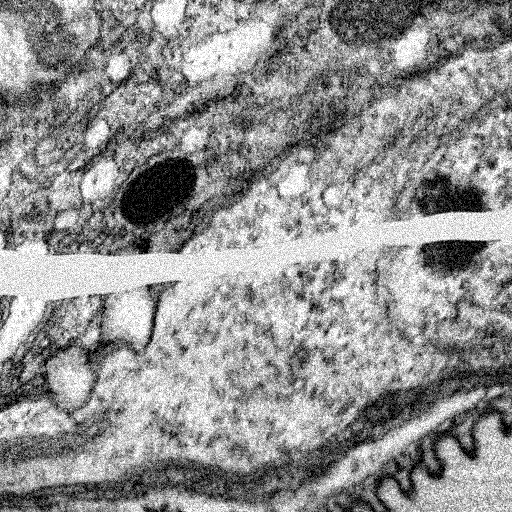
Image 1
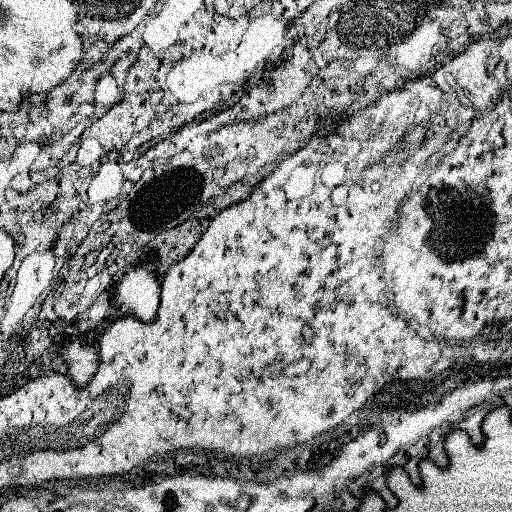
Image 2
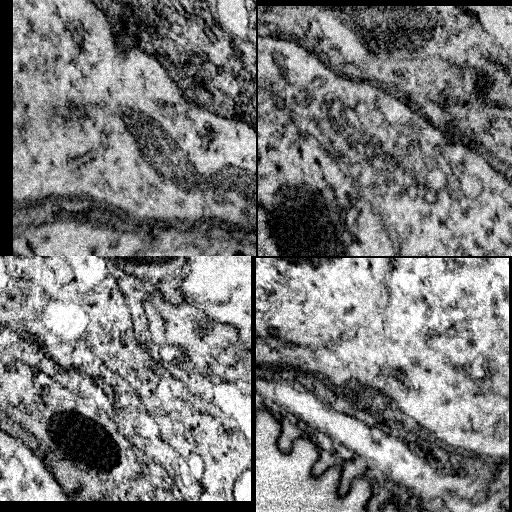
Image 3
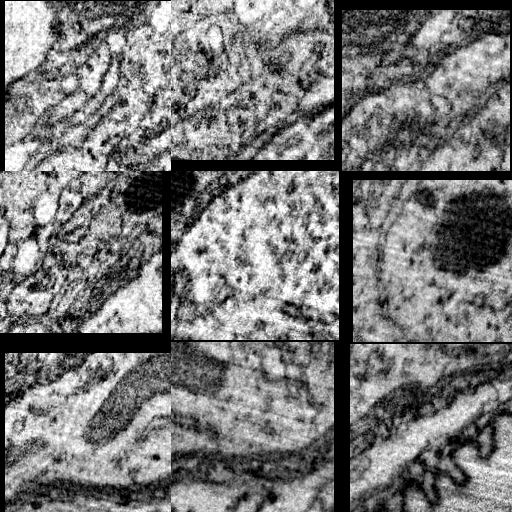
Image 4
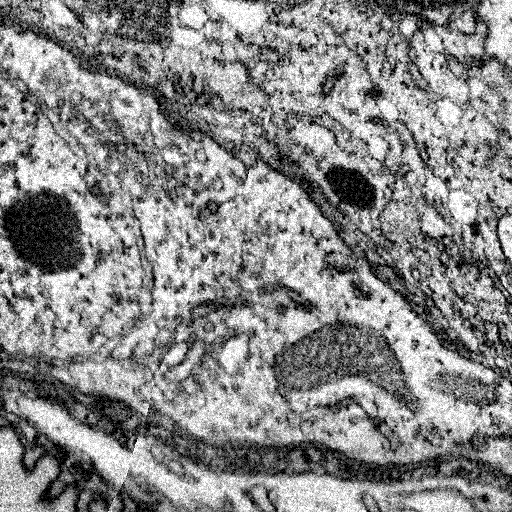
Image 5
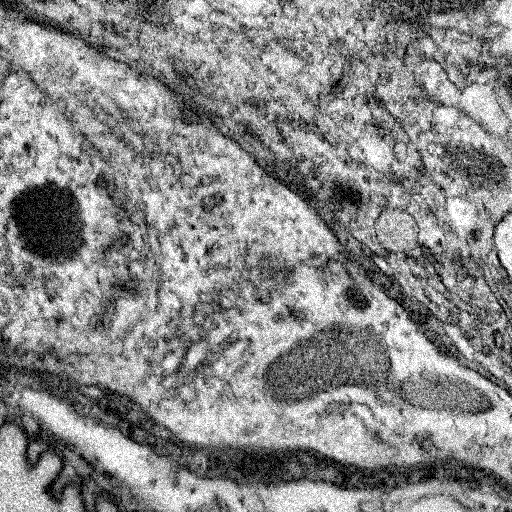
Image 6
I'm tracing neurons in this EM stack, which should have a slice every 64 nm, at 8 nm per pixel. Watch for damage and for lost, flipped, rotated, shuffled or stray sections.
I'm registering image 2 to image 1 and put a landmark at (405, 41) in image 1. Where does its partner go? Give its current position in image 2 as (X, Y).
(412, 44)

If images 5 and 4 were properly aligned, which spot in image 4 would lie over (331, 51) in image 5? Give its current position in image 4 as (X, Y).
(176, 48)

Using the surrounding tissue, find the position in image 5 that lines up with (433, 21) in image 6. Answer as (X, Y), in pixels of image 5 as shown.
(437, 13)

